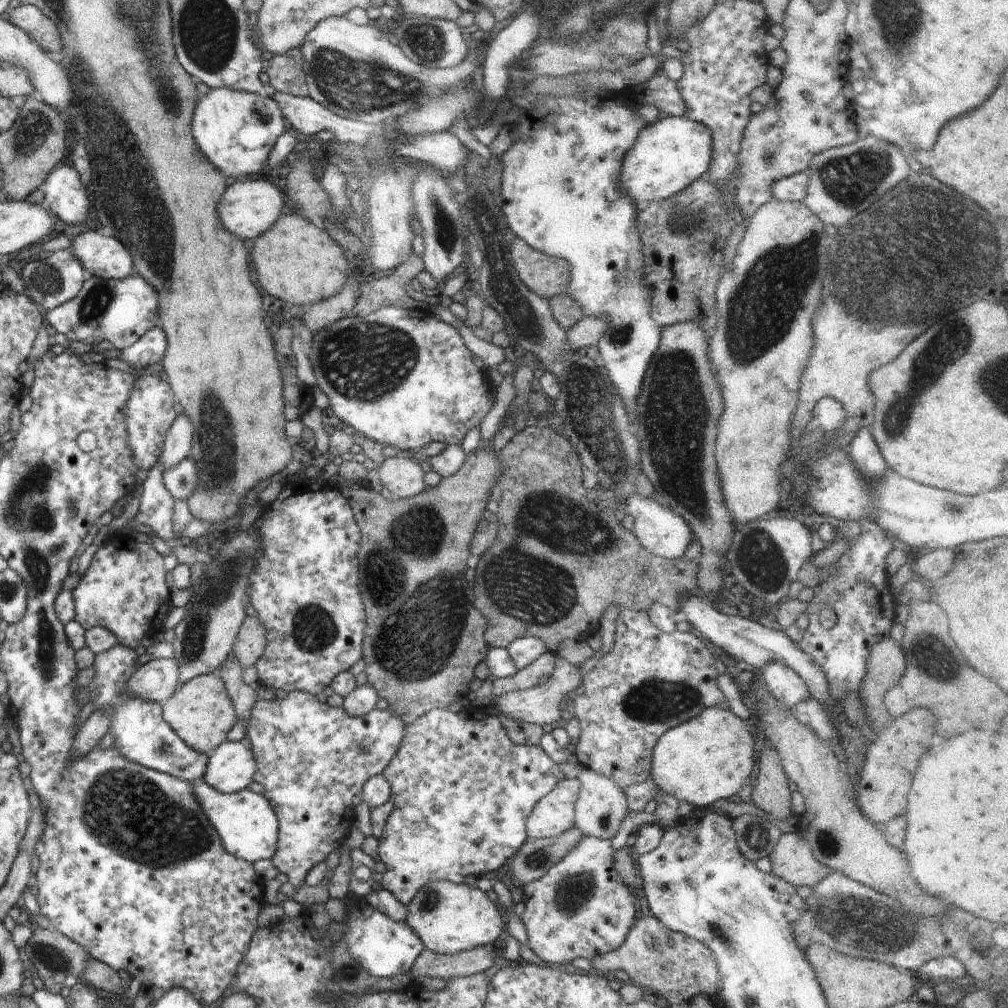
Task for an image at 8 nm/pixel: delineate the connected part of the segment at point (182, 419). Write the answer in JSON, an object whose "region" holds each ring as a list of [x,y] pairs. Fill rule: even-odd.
{"region":[[[177,414],[174,424],[170,427],[164,440],[164,448],[159,459],[162,460],[163,470],[174,468],[180,460],[189,456],[192,448],[192,422],[186,414]]]}

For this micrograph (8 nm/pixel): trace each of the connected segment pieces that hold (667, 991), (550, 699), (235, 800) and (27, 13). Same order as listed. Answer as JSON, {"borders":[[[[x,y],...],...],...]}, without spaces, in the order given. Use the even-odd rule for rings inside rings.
{"borders":[[[[639,915],[624,944],[614,951],[592,958],[590,966],[593,972],[605,976],[616,970],[624,970],[631,982],[654,990],[655,996],[662,996],[670,1005],[690,1003],[696,995],[706,995],[713,999],[722,988],[712,951],[699,940],[668,930],[660,920],[652,916]]],[[[555,652],[555,655],[554,672],[548,684],[536,685],[528,690],[510,691],[494,700],[498,710],[504,716],[508,716],[512,720],[522,720],[526,724],[537,724],[538,726],[542,726],[542,724],[559,725],[562,723],[562,709],[568,703],[565,699],[567,699],[569,692],[575,691],[582,684],[582,676],[580,676],[579,665],[573,665],[571,662],[559,658],[558,652]]],[[[195,781],[192,784],[192,796],[200,804],[202,812],[218,833],[228,854],[250,863],[256,860],[271,860],[277,848],[279,826],[274,810],[263,794],[244,789],[240,792],[224,794],[212,788],[208,782]]],[[[20,4],[8,12],[9,21],[18,28],[23,28],[28,36],[44,49],[44,52],[61,50],[64,44],[58,28],[39,8],[33,4]]]]}

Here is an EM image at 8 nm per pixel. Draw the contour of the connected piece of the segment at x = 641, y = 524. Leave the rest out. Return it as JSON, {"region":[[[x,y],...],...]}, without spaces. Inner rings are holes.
{"region":[[[632,495],[624,503],[624,511],[634,518],[633,533],[642,548],[662,556],[662,558],[677,559],[683,556],[686,548],[695,538],[685,520],[672,508],[665,506],[657,497]]]}

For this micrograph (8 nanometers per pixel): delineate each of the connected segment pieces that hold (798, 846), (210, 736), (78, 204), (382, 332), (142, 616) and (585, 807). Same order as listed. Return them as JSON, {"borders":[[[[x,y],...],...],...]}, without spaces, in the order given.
{"borders":[[[[797,832],[786,833],[780,836],[773,853],[769,856],[772,862],[771,873],[783,878],[788,884],[796,886],[811,886],[815,887],[820,884],[832,871],[827,866],[822,866],[811,851],[810,843],[804,840]]],[[[214,673],[197,676],[182,684],[176,692],[163,703],[162,714],[170,728],[196,752],[209,755],[215,748],[227,740],[230,728],[236,722],[234,706],[228,691],[219,676]]],[[[60,165],[60,168],[56,168],[56,172],[52,172],[48,176],[47,183],[41,189],[44,192],[44,205],[52,214],[69,224],[87,222],[90,210],[93,208],[92,202],[88,198],[90,194],[86,194],[86,190],[84,190],[83,180],[79,176],[79,172],[76,172],[74,167]]],[[[385,306],[379,308],[376,312],[372,312],[372,314],[366,314],[366,316],[352,314],[348,318],[340,318],[334,324],[330,324],[326,330],[311,333],[312,342],[308,345],[310,348],[306,348],[306,354],[310,364],[312,364],[312,370],[314,370],[315,385],[328,396],[329,407],[332,409],[331,412],[335,421],[352,426],[357,434],[363,434],[364,437],[383,443],[384,446],[394,446],[401,450],[403,455],[423,460],[421,450],[432,442],[444,442],[445,445],[462,446],[468,430],[476,426],[480,427],[482,420],[492,409],[493,401],[490,395],[493,393],[494,386],[487,373],[474,364],[474,354],[465,346],[458,329],[436,318],[429,309]]],[[[114,534],[111,539],[98,548],[94,554],[86,574],[81,577],[76,588],[71,590],[74,598],[75,617],[82,628],[104,627],[110,630],[121,645],[136,649],[144,636],[151,635],[161,629],[165,616],[173,609],[170,599],[170,588],[166,585],[163,556],[152,544],[140,543],[132,538]]],[[[582,767],[577,779],[580,781],[580,794],[575,802],[576,830],[580,831],[583,836],[611,840],[630,811],[624,792],[620,790],[620,786],[616,786],[614,780],[608,780],[606,776],[600,776],[592,772],[590,768]]]]}

